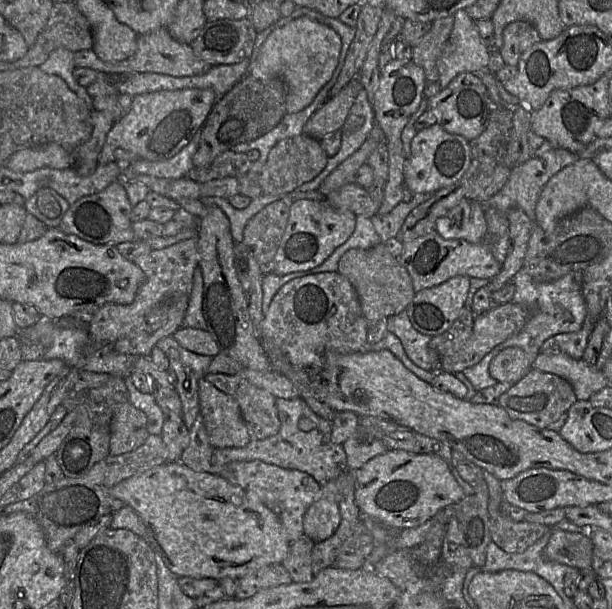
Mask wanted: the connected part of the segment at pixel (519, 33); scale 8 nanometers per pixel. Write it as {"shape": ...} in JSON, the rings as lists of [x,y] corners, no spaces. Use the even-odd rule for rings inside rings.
{"shape":[[[528,21],[509,23],[503,31],[503,45],[500,49],[504,63],[518,66],[521,55],[541,40],[537,29]]]}

